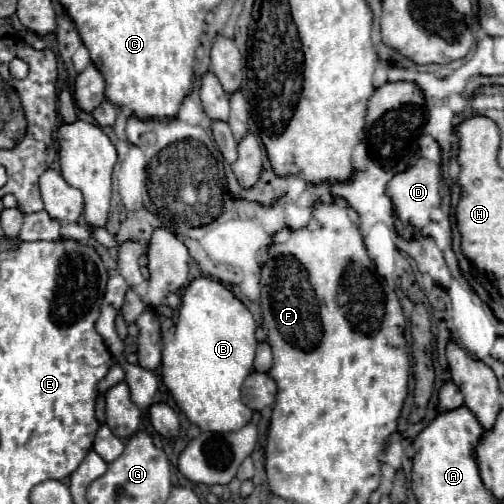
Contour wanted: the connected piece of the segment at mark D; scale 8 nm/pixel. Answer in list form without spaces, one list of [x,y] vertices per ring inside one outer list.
[[[420,157],[408,171],[396,175],[390,183],[388,183],[388,191],[386,191],[394,203],[396,209],[396,217],[408,225],[412,225],[416,231],[420,231],[424,225],[430,223],[430,211],[440,205],[442,195],[440,195],[440,167],[426,161],[424,157]]]

